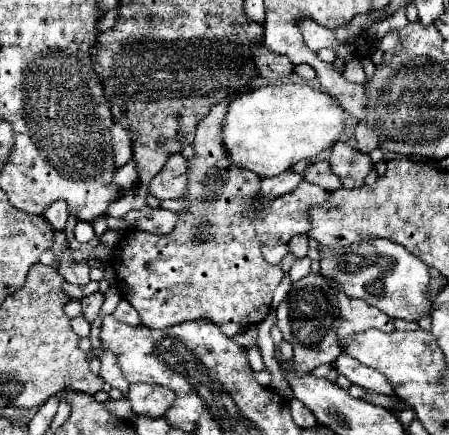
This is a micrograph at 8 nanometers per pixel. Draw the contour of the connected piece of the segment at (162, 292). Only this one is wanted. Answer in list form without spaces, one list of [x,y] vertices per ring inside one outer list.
[[[236,94],[226,96],[196,126],[194,158],[188,160],[190,190],[186,190],[186,198],[184,198],[190,204],[188,208],[180,210],[180,218],[174,230],[164,236],[154,236],[142,230],[128,230],[122,234],[122,242],[116,248],[118,254],[110,256],[110,266],[116,272],[118,288],[122,296],[138,310],[142,324],[148,328],[166,328],[166,326],[174,326],[186,320],[210,320],[222,330],[222,334],[232,338],[240,330],[262,322],[268,312],[258,312],[258,310],[262,306],[270,308],[272,292],[280,284],[284,272],[280,267],[268,264],[264,260],[260,246],[286,244],[296,234],[308,234],[312,228],[310,208],[328,204],[328,198],[330,198],[328,190],[302,182],[290,194],[284,194],[282,198],[276,198],[274,202],[270,202],[270,206],[266,206],[266,210],[262,210],[264,214],[258,214],[258,218],[242,216],[244,210],[250,210],[250,202],[258,198],[258,182],[262,182],[262,178],[258,178],[254,172],[232,166],[222,146],[220,126],[226,116],[228,102],[232,102],[234,96]]]

